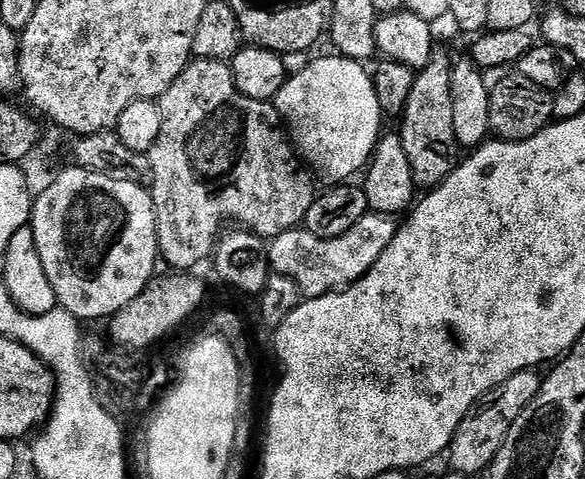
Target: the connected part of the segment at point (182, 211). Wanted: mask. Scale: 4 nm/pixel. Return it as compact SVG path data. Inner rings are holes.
M192 61L180 72L179 79L161 95L158 103L161 112L161 132L157 136L153 148L149 151L149 161L151 163L149 189L151 199L155 205L155 223L159 233L159 256L164 263L167 261L171 265L170 269L172 271L191 272L196 269L194 266L198 262L203 262L206 258L208 261L214 255L216 245L221 238L219 229L222 228L223 222L229 221L230 218L235 222L244 222L245 225L243 226L249 228L250 233L258 235L263 240L270 240L281 232L296 229L302 223L303 217L309 212L309 208L316 200L317 190L311 187L310 176L299 167L300 159L297 157L292 143L285 137L282 129L279 131L275 127L277 124L280 125L281 122L279 111L275 109L271 102L258 102L240 94L235 88L235 78L231 75L231 67L227 62Z

